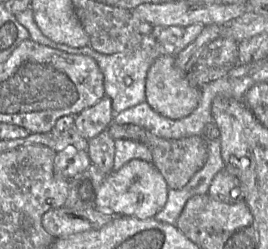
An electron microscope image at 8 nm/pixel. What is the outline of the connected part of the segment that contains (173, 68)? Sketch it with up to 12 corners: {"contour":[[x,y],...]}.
{"contour":[[203,24],[184,28],[150,66],[145,102],[178,120],[198,106],[200,89],[175,65]]}

